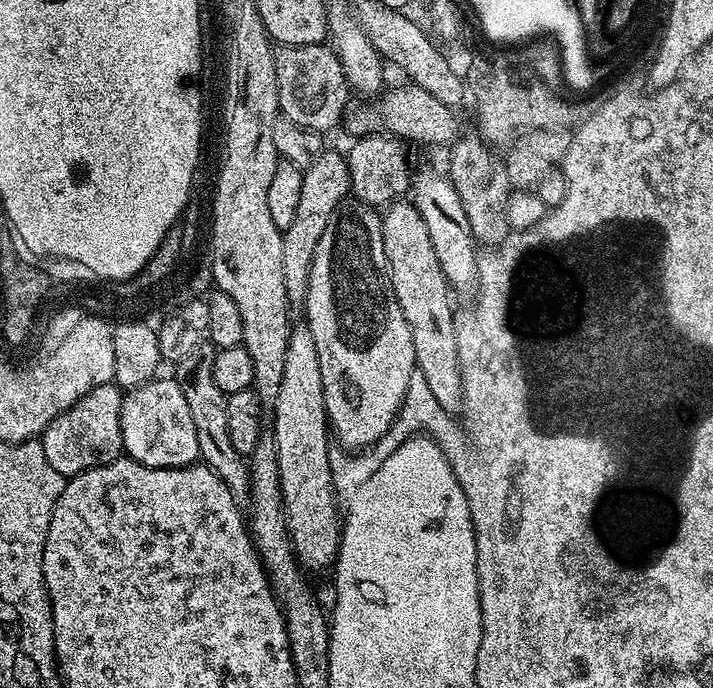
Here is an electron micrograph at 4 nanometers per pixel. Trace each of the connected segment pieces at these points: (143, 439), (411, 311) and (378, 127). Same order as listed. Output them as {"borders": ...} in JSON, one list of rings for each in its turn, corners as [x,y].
{"borders":[[[[155,378],[142,386],[131,389],[124,397],[124,452],[127,459],[137,460],[151,468],[184,468],[200,460],[198,433],[194,431],[194,418],[190,418],[190,406],[186,406],[186,394],[182,394],[179,379]]],[[[393,202],[387,205],[380,225],[382,246],[386,250],[386,262],[390,266],[390,282],[394,282],[398,306],[402,306],[406,326],[410,326],[418,374],[424,379],[426,386],[430,386],[430,394],[438,398],[441,406],[449,414],[456,414],[456,411],[464,408],[464,383],[456,341],[457,317],[452,316],[452,300],[448,297],[450,285],[438,262],[438,254],[434,254],[430,230],[426,230],[422,214],[418,214],[416,205],[411,202]]],[[[404,82],[401,88],[390,88],[381,91],[378,98],[371,102],[360,102],[364,104],[347,109],[342,128],[343,131],[349,132],[349,137],[359,138],[383,130],[404,142],[417,140],[420,144],[445,144],[445,146],[451,146],[461,138],[460,120],[456,117],[459,115],[442,102],[438,102],[434,94],[422,90],[411,82]]]]}

